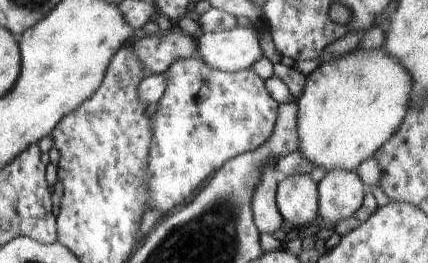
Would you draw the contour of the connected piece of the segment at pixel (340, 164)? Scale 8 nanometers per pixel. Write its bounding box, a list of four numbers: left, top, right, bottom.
[296,45,412,171]

